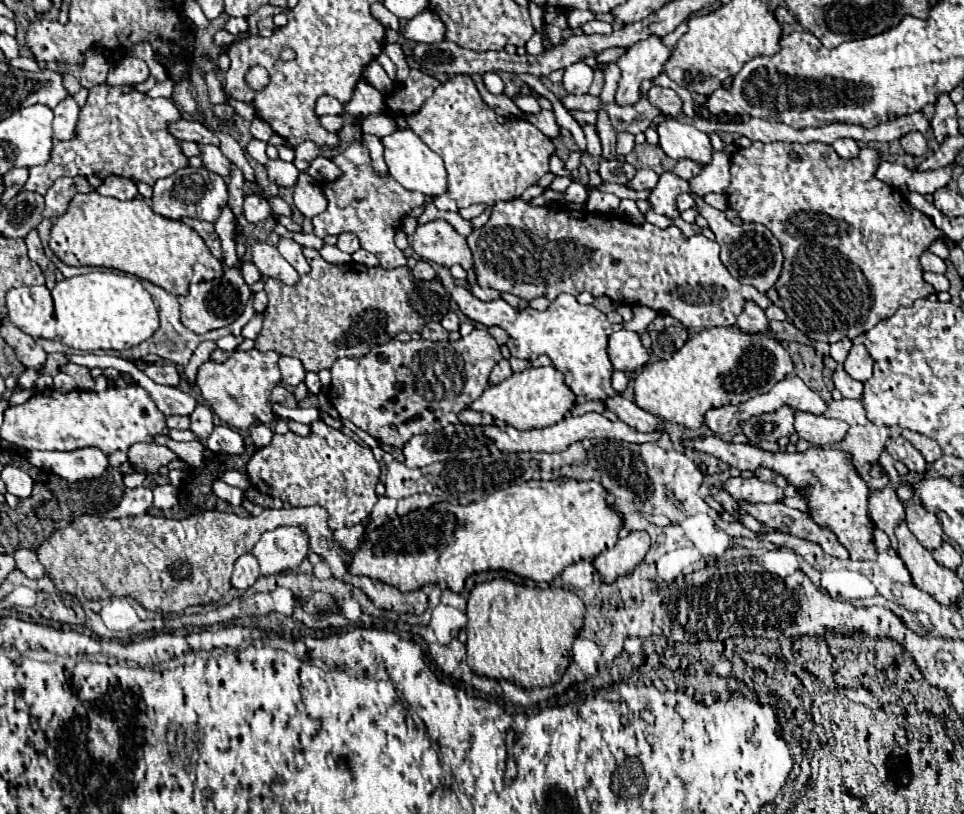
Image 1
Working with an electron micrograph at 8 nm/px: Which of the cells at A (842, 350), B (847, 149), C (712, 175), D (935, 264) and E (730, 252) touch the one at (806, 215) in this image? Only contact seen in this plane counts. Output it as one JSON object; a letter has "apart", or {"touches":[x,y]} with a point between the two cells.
{"A":{"touches":[842,339]},"B":{"touches":[841,157]},"C":{"touches":[731,174]},"D":{"touches":[919,260]},"E":{"touches":[778,243]}}

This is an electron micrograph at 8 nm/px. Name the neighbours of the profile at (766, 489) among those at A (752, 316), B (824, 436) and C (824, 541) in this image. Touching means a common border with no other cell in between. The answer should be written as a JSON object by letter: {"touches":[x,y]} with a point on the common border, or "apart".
{"A":"apart","B":"apart","C":{"touches":[758,502]}}

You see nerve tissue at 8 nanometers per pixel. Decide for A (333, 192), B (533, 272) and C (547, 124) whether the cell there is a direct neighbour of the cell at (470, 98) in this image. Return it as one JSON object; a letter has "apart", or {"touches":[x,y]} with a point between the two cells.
{"A":{"touches":[443,210]},"B":{"touches":[503,200]},"C":{"touches":[539,129]}}

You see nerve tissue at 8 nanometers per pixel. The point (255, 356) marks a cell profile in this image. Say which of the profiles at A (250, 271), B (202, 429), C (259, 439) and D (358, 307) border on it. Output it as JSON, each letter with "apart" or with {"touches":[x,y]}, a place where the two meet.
{"A":"apart","B":{"touches":[210,408]},"C":{"touches":[260,423]},"D":{"touches":[267,351]}}

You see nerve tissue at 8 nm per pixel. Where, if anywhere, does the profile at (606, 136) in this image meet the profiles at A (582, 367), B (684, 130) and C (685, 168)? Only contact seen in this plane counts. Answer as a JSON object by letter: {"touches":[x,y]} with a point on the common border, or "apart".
{"A":"apart","B":"apart","C":"apart"}

